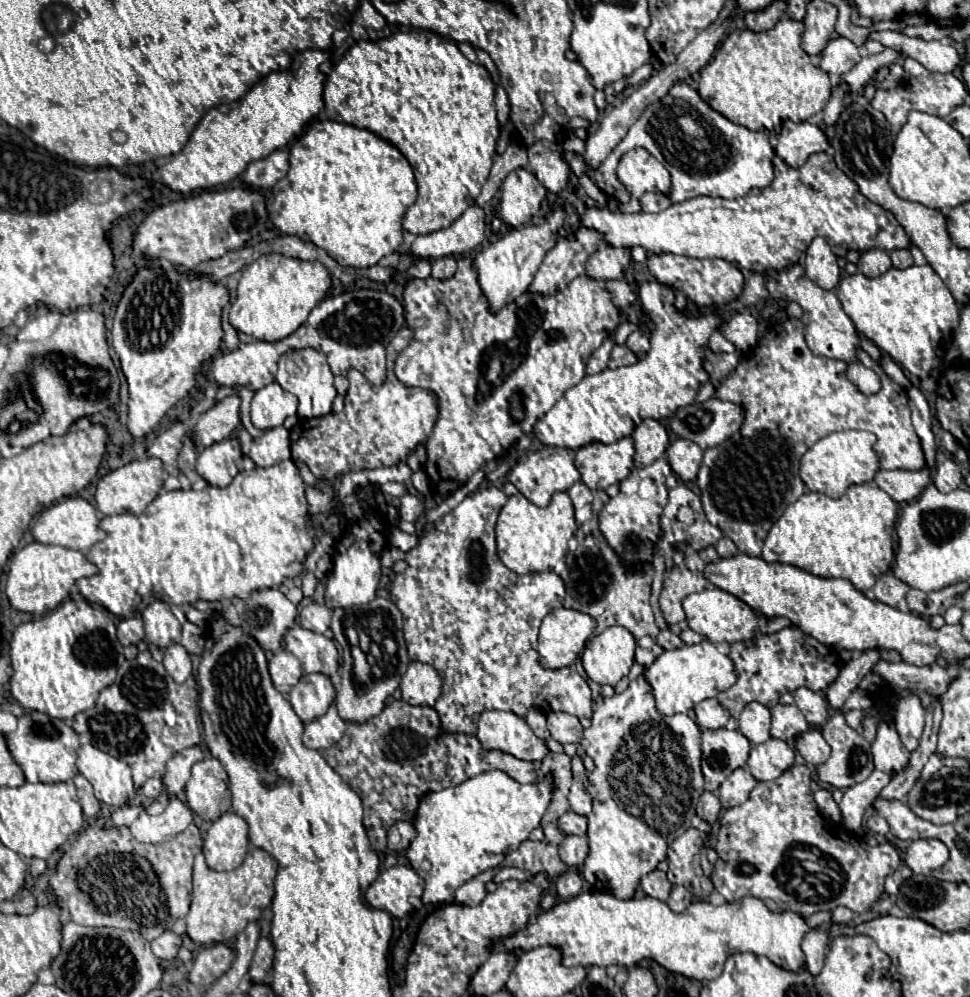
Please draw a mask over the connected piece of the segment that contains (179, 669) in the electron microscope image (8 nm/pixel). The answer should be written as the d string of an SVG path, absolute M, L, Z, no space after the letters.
M172 645L168 649L164 649L164 667L168 671L168 675L176 681L176 683L184 683L190 673L192 673L192 661L188 651L182 645Z

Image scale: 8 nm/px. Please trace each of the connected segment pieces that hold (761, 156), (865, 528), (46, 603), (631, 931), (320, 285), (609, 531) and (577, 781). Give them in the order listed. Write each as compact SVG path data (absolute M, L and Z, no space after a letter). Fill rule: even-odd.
M684 81L676 83L669 95L675 99L670 99L668 103L658 101L642 113L642 117L628 131L628 139L624 139L624 143L626 147L648 149L670 171L672 203L682 203L698 195L736 199L744 197L750 189L764 189L772 183L774 149L766 133L750 131L742 125L728 121L718 111L710 109L698 92ZM684 115L692 115L694 121L698 121L704 127L704 137L692 137L680 129L678 117ZM708 121L712 121L714 127Z
M872 479L864 485L852 485L846 495L832 499L824 493L806 491L796 503L790 503L782 517L772 525L764 541L762 559L766 563L786 563L818 577L842 577L852 581L856 589L870 591L876 579L892 569L894 563L894 531L898 519L898 503L888 497Z
M32 541L24 549L16 551L10 559L8 581L6 581L6 596L10 605L18 611L28 611L36 615L44 615L46 611L56 609L70 593L70 587L82 579L96 575L98 569L90 563L80 551L72 551L58 545L44 545Z
M588 890L570 901L554 905L550 911L538 915L536 923L526 925L520 933L500 939L498 943L508 951L558 945L562 947L562 961L568 967L630 967L640 959L654 959L672 973L708 981L722 973L726 957L736 951L764 955L786 971L800 971L804 969L800 943L808 931L812 931L812 927L808 927L806 919L798 913L774 913L756 897L744 897L742 901L724 903L720 907L712 907L708 901L694 901L684 913L672 913L664 901L652 897L618 899L608 892Z
M278 253L262 255L242 269L238 297L230 309L230 323L236 331L260 341L280 341L306 321L308 313L326 297L330 283L330 273L320 261L300 261Z
M658 459L648 467L636 469L638 477L644 479L652 479L658 487L656 497L654 499L642 499L638 495L638 483L640 481L622 481L620 483L620 493L616 497L612 497L604 509L600 511L598 519L600 519L600 531L604 533L604 537L608 539L608 543L616 549L616 553L620 553L620 557L624 559L626 565L636 565L636 563L644 563L644 561L652 561L654 555L654 543L658 541L660 535L660 513L664 509L664 505L668 503L668 489L666 489L666 475L670 475L668 463L666 459Z
M580 757L572 759L572 773L574 773L574 783L570 787L568 801L572 805L572 811L580 815L588 815L592 811L592 797L586 791L586 781L588 781L588 771L582 765Z

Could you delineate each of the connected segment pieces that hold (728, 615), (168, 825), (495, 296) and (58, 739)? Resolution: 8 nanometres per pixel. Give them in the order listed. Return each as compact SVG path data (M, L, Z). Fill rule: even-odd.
M710 587L710 589L704 589L702 593L688 595L682 601L682 607L684 607L684 613L686 613L688 627L692 631L708 637L716 645L752 639L758 631L758 615L748 605L744 605L744 601L732 597L730 593L726 593L718 587Z
M172 797L162 815L152 817L142 811L140 817L130 825L130 833L140 843L164 843L182 833L192 823L192 817L194 813L188 809L188 805Z
M558 207L552 213L548 213L544 223L524 225L520 229L514 229L474 257L474 267L478 269L480 287L484 289L484 295L488 297L490 307L494 311L502 309L504 305L512 303L516 297L520 297L522 293L528 291L530 283L534 281L534 273L538 271L546 253L556 245L556 239L560 235L562 237L566 235L568 219L570 219L568 211L564 207Z
M26 713L18 719L18 729L6 735L8 749L14 757L14 761L22 767L26 781L36 783L60 783L60 781L72 781L78 773L76 769L76 751L80 747L78 735L72 727L68 727L64 721L58 719L50 723L48 715L40 713Z

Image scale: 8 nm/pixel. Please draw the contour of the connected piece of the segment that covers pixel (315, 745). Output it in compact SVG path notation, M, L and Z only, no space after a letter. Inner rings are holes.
M332 705L326 715L304 725L302 741L306 747L320 751L320 749L326 749L326 747L332 747L334 743L338 743L340 737L344 735L344 731L346 731L346 723L340 719L336 705Z

